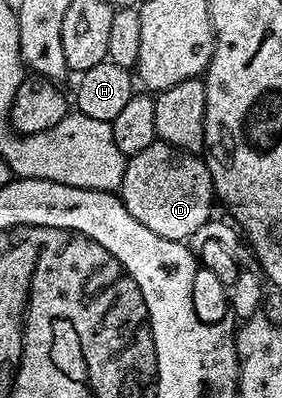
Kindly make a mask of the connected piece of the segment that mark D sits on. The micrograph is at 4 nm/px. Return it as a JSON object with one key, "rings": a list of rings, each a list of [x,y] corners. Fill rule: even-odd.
{"rings":[[[161,142],[149,144],[140,150],[140,154],[127,159],[120,199],[128,214],[132,214],[136,222],[144,222],[152,234],[183,242],[189,241],[196,230],[207,227],[210,207],[216,204],[212,178],[206,169],[205,159],[201,155]]]}

